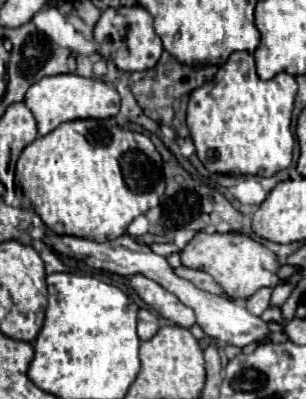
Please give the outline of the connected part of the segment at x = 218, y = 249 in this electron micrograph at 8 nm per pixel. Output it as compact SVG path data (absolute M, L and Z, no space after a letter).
M196 233L194 239L180 251L182 265L190 269L202 269L234 299L248 299L260 287L274 287L280 283L276 271L280 267L276 255L262 243L244 233Z

